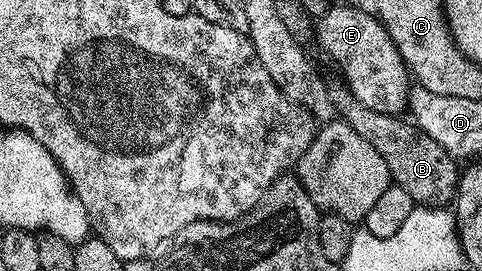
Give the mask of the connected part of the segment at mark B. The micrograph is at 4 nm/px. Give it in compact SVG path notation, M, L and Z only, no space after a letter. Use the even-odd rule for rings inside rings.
M340 87L340 89L331 88L329 94L337 116L346 121L352 127L352 131L356 131L356 135L364 135L364 139L368 139L368 143L372 143L372 147L376 147L376 151L380 151L380 155L384 155L384 163L388 163L391 182L399 185L404 191L408 191L408 195L412 195L415 206L446 207L453 202L458 192L460 169L459 166L454 166L456 164L455 158L447 153L444 147L440 147L440 143L433 141L427 133L419 131L413 124L407 123L405 125L402 122L404 120L399 119L397 116L381 114L362 106L346 87Z

